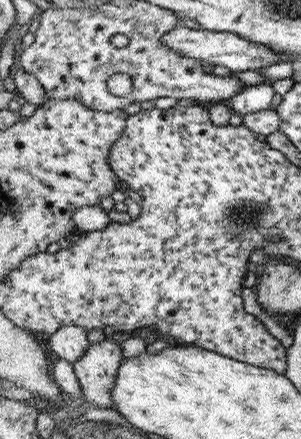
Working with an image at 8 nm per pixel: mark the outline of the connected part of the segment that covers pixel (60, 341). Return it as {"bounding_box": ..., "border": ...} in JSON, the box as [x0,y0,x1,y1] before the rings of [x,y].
{"bounding_box":[50,326,91,362],"border":[[[64,326],[59,332],[51,335],[50,344],[61,359],[77,362],[88,354],[91,348],[88,330],[80,326]]]}

